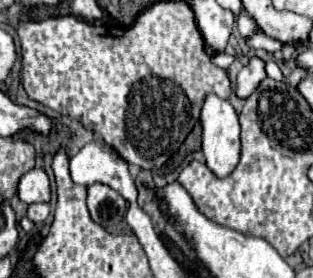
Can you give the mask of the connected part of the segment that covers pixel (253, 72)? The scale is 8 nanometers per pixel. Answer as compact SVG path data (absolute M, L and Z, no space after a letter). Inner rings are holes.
M256 57L250 59L250 65L244 65L242 71L236 77L236 95L238 95L238 99L248 99L264 77L266 77L264 61L256 59Z

